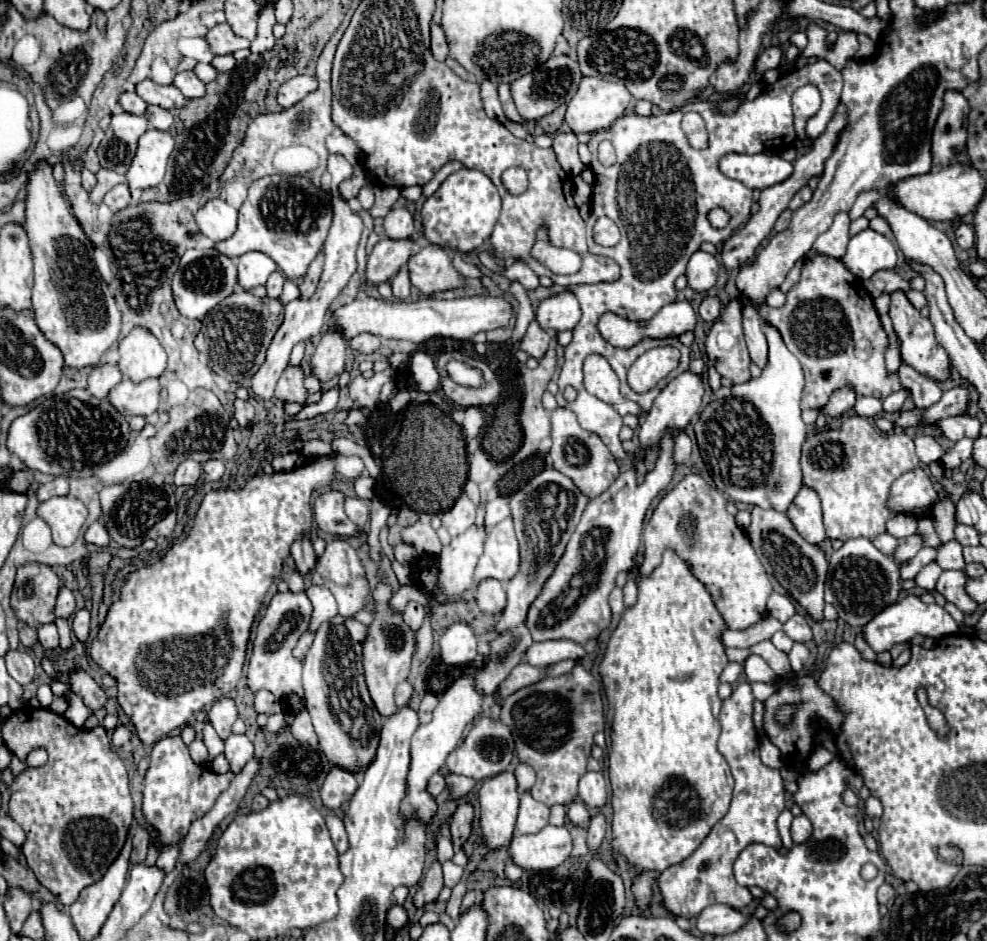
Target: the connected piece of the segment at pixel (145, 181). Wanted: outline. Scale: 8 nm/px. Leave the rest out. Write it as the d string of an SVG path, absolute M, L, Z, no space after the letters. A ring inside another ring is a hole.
M147 129L139 137L137 153L127 171L127 183L131 189L155 187L163 181L167 159L175 147L169 131Z

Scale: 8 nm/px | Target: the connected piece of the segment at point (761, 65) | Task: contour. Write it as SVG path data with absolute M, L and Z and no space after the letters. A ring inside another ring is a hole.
M773 45L773 47L765 49L765 51L757 57L755 71L765 73L767 69L775 69L775 67L779 67L779 65L781 65L781 61L783 61L783 49L781 49L781 47L777 47L777 45Z

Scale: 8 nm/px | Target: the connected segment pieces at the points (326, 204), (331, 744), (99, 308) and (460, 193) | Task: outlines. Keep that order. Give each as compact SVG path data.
M263 177L249 187L249 195L239 207L239 223L233 237L215 243L215 249L233 259L249 251L261 251L269 255L289 279L299 279L323 247L331 219L333 207L329 195L307 177Z
M333 617L331 625L319 627L315 641L303 663L303 689L307 697L307 711L311 715L319 747L325 757L339 769L359 773L373 763L379 745L379 731L383 717L377 713L363 677L361 649L367 627L351 617Z
M43 159L27 177L25 229L35 261L33 309L37 325L61 349L65 365L95 367L119 337L121 311L107 283L97 273L93 245L67 205L61 181L53 175L53 165Z
M459 169L451 173L441 187L423 203L421 225L429 243L439 245L445 251L471 253L491 235L501 211L501 197L495 185L481 171Z

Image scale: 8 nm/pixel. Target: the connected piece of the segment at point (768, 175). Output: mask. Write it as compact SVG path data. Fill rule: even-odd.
M727 153L719 161L719 169L723 175L741 181L749 189L767 189L775 183L785 181L793 173L793 163L781 159L779 155L767 153Z

